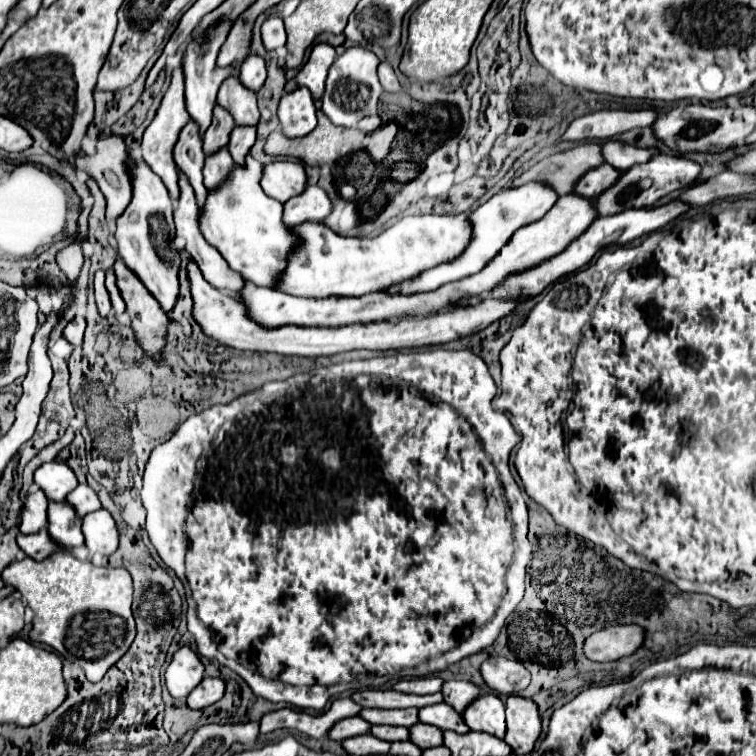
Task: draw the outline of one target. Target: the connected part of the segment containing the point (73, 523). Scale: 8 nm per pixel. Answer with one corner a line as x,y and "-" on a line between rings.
49,502
49,524
47,530
55,542
63,548
83,544
81,518
69,502

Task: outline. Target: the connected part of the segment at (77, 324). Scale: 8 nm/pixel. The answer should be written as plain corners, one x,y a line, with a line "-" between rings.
75,316
63,330
63,338
65,338
69,344
73,344
73,346
81,346
86,325
86,320
83,316

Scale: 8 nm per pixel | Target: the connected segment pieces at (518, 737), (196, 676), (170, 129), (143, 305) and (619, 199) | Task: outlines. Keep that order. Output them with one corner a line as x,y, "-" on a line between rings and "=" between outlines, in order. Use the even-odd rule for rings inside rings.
509,696
505,702
505,714
507,732
503,740
515,754
529,754
541,734
541,718
535,702
521,696
=
181,646
175,652
165,672
165,680
171,696
185,700
187,694
203,680
203,674
205,674
205,666
197,656
197,652
193,652
189,646
=
179,66
173,70
171,86
167,88
163,102
157,110
157,116
147,126
141,140
141,158
145,158
145,164
163,180
173,202
177,202
177,196
179,196
179,172
173,162
173,146
177,144
177,136
185,128
185,122
189,122
189,114
185,110
185,74
183,74
183,66
=
117,260
113,264
113,270
115,270
115,276
117,276
117,288
119,288
125,304
127,304
127,314
131,318
131,330
135,334
135,342
141,346
141,350
145,352
147,358
151,358
155,362
161,362
163,348
167,344
167,330
171,326
171,320
161,310
161,306
157,306
157,300
151,298
151,294
145,290
145,286
141,286
139,278
131,270
125,270
125,264
121,260
=
653,156
649,162
635,164
629,170
621,172
621,176
617,178
617,182
611,188
607,188
597,198
593,198
593,208
599,218
613,216
613,214
619,214
629,208
649,208
663,196
689,188
689,184
693,184
699,170
701,170
699,164
695,164
687,158
681,158
681,156

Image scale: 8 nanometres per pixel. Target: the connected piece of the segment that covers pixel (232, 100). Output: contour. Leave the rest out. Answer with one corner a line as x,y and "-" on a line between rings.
229,76
221,84
217,104
233,116
237,126
257,126
257,122
259,122
255,94
251,90
245,90
245,86
241,86
239,78

